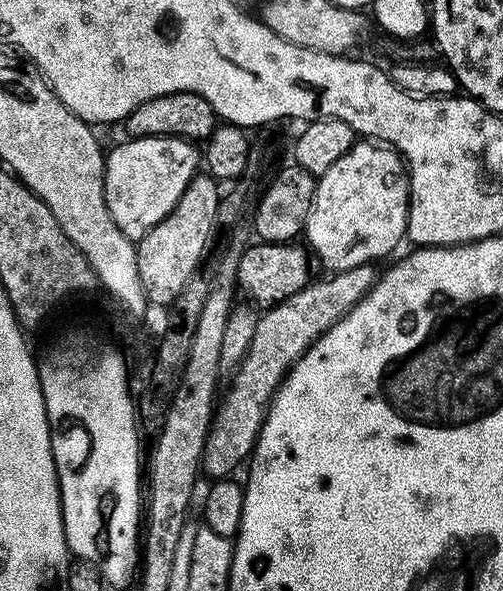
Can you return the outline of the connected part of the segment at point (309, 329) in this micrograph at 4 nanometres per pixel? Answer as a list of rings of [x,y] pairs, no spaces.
[[[361,264],[347,272],[335,272],[330,280],[318,280],[301,288],[292,298],[267,307],[256,322],[256,338],[240,366],[229,377],[230,389],[221,393],[213,409],[209,436],[203,448],[201,471],[210,478],[230,478],[238,467],[249,461],[254,443],[266,421],[266,411],[274,393],[286,379],[290,368],[327,332],[341,316],[361,302],[378,281],[380,272],[374,264]]]

